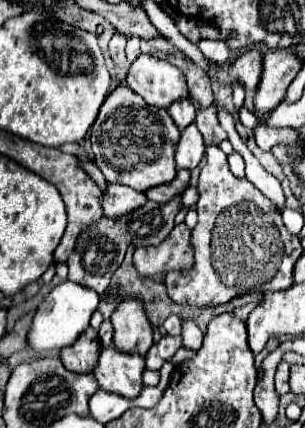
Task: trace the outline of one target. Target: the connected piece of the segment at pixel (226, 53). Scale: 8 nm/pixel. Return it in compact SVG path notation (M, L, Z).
M201 38L197 42L199 50L203 52L205 58L209 60L215 60L215 62L227 62L227 58L233 56L233 50L229 50L227 42L225 40L209 40L209 38Z

